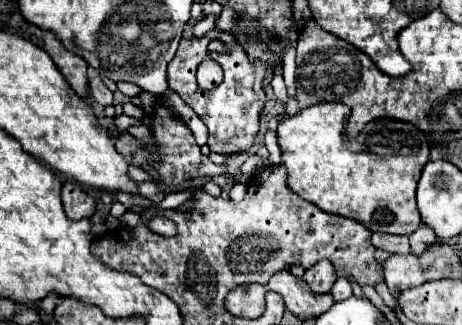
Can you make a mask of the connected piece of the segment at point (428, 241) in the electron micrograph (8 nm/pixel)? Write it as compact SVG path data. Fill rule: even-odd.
M422 225L420 229L416 229L412 235L410 235L410 247L412 247L412 253L414 255L420 255L426 247L434 245L438 241L434 229L430 229L428 225Z

